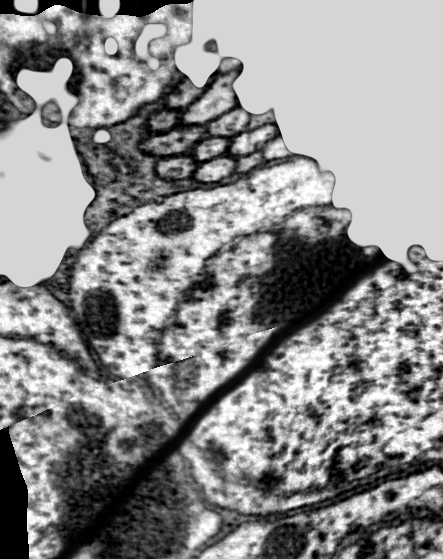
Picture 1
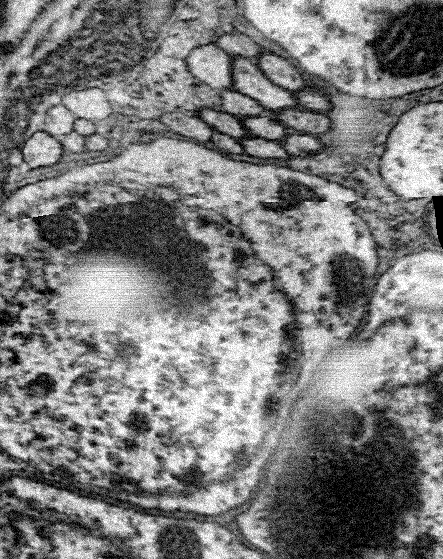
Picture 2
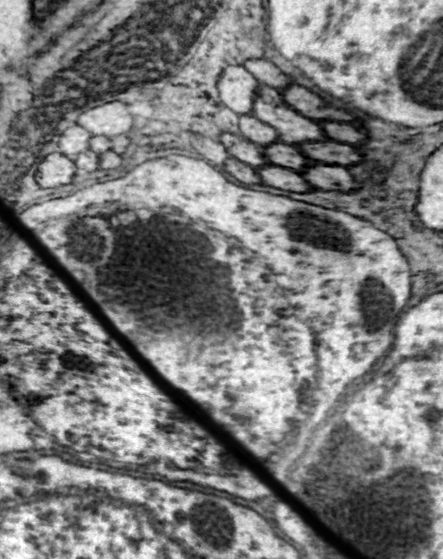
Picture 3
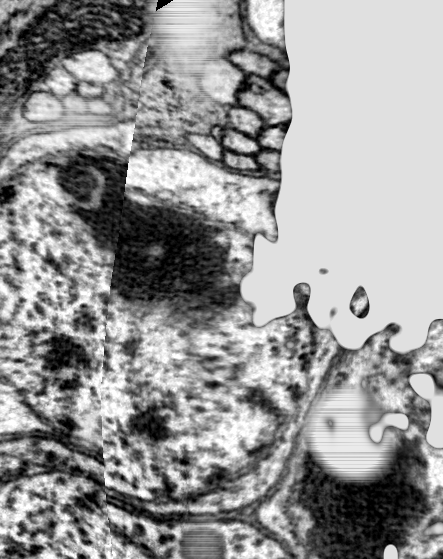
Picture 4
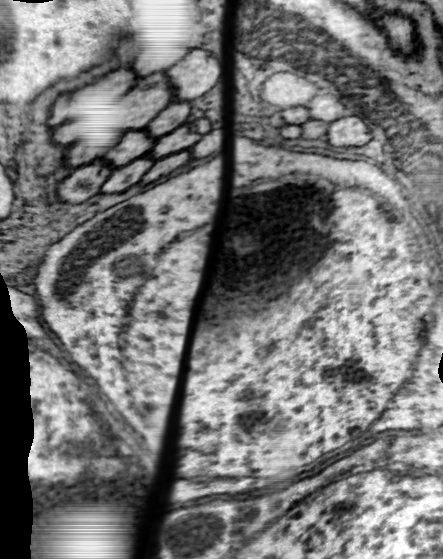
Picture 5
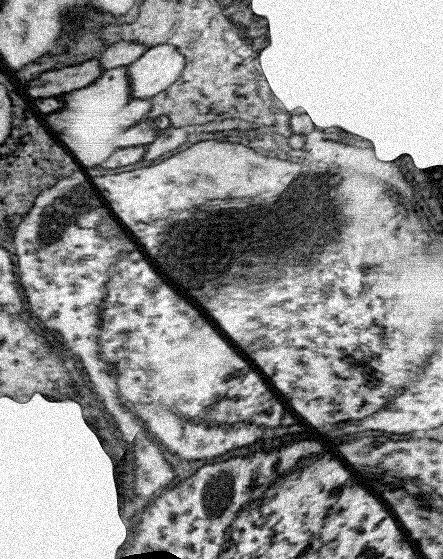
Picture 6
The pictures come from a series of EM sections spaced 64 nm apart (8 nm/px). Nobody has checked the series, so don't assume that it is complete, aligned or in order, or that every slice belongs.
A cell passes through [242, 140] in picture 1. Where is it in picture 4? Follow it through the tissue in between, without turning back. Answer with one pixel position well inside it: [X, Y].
[231, 139]

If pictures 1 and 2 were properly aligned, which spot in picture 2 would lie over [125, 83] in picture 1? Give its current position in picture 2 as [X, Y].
[335, 60]

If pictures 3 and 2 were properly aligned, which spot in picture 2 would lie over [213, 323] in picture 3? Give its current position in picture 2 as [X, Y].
[186, 299]

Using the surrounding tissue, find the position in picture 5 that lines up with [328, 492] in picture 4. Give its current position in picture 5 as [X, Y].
[125, 519]

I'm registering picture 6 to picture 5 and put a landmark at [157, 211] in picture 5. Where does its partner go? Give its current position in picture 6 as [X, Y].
[122, 192]

